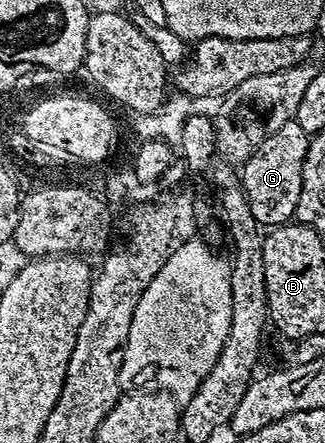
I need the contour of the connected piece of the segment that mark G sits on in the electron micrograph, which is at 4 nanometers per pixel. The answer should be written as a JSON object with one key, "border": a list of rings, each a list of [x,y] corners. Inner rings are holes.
{"border":[[[294,120],[285,123],[285,126],[287,129],[281,127],[283,133],[277,131],[279,137],[271,134],[260,143],[263,153],[259,153],[259,157],[253,154],[241,166],[243,191],[249,209],[263,227],[288,224],[295,216],[297,199],[301,199],[301,175],[305,167],[309,134]]]}

